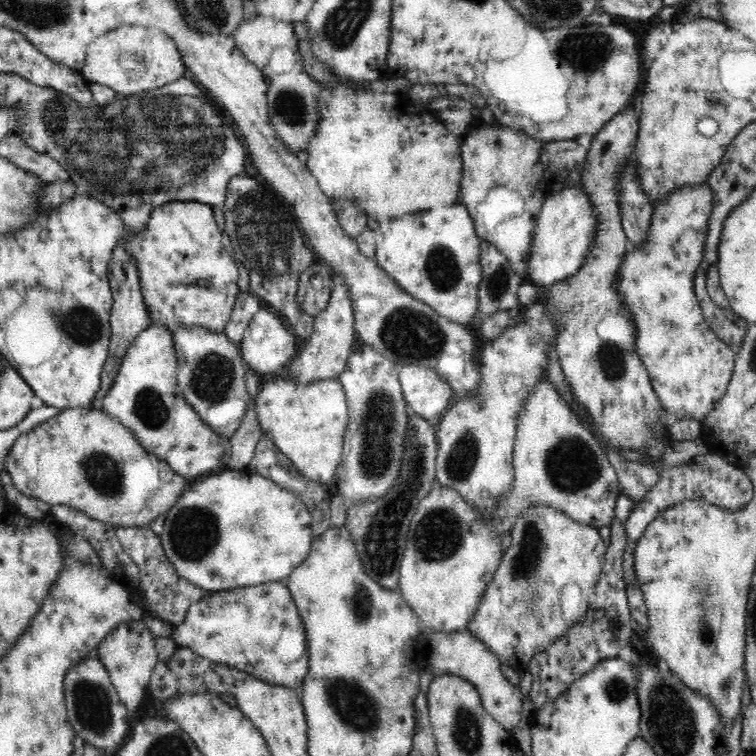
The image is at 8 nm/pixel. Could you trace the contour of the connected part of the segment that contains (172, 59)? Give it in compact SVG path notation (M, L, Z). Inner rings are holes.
M138 24L120 25L94 38L86 49L85 66L81 70L90 83L98 83L112 88L117 94L134 94L140 90L154 90L184 77L185 61L175 41L156 28L146 28ZM122 56L134 56L144 64L144 70L132 70L128 74L122 70Z

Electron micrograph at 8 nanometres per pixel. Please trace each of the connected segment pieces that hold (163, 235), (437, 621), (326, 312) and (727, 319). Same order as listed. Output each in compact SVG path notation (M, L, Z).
M176 200L154 208L143 231L136 233L127 229L121 235L119 240L126 243L124 249L138 263L142 296L153 325L165 326L170 332L176 332L182 326L201 326L210 332L225 332L240 290L239 271L222 245L221 231L210 204Z
M546 368L543 380L530 390L518 414L513 467L514 478L510 490L503 496L504 499L497 502L492 515L484 515L484 518L452 487L434 485L428 496L420 501L406 536L406 552L400 566L398 590L428 630L467 630L468 623L478 610L478 604L501 563L505 553L503 541L510 537L512 528L526 508L538 504L557 508L570 516L570 519L598 529L612 524L616 500L621 495L618 473L597 438L581 423L580 417L572 413L558 390L548 381Z
M332 273L332 276L333 286L328 305L314 318L311 335L300 345L296 356L290 361L289 374L291 378L299 384L310 384L310 382L318 382L320 380L339 379L340 374L342 374L342 371L346 368L350 354L359 341L355 329L352 299L350 299L350 291L348 291L349 287L347 286L345 279L342 276L339 276L339 274Z
M706 260L700 264L694 280L694 293L696 293L703 316L710 329L714 331L714 334L724 344L738 349L743 343L743 338L746 336L749 327L748 323L738 314L735 314L731 308L721 308L710 298L707 291L709 266Z

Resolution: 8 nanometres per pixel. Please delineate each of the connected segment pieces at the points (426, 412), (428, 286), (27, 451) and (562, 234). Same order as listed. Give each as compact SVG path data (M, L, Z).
M410 364L398 371L409 411L436 426L455 400L451 385L428 367Z
M464 203L446 206L434 212L430 208L428 212L420 210L416 212L416 216L410 216L410 220L404 216L396 216L394 212L390 214L390 220L380 220L374 224L374 234L375 262L410 296L430 306L448 321L462 324L464 327L475 322L479 312L478 288L483 278L481 238L477 235L475 224Z
M92 406L76 407L63 409L56 416L49 418L41 425L25 432L24 435L18 436L5 456L5 470L7 470L11 476L14 486L28 498L37 498L50 505L65 504L66 506L77 508L79 511L86 513L89 518L93 520L114 525L115 527L142 527L150 529L150 523L158 518L162 512L168 512L179 500L178 496L182 496L189 485L186 477L174 472L168 466L167 462L160 460L156 455L154 455L154 474L152 474L152 472L150 472L150 474L148 474L148 472L146 472L146 474L136 474L136 470L132 472L132 468L134 468L134 464L136 464L134 460L146 460L146 458L150 458L150 455L154 454L146 452L146 449L136 440L133 432L129 430L129 428L126 428L118 419L108 416L102 409L93 409Z
M566 187L546 196L538 212L534 228L534 238L527 257L526 280L538 287L552 288L570 279L585 264L593 248L598 215L594 213L592 201L584 187Z

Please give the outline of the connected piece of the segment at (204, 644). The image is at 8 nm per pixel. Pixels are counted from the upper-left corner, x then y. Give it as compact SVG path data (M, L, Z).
M287 579L203 596L189 606L182 624L173 626L171 637L178 647L190 648L202 658L237 668L273 685L299 690L309 669L305 626L287 587Z

